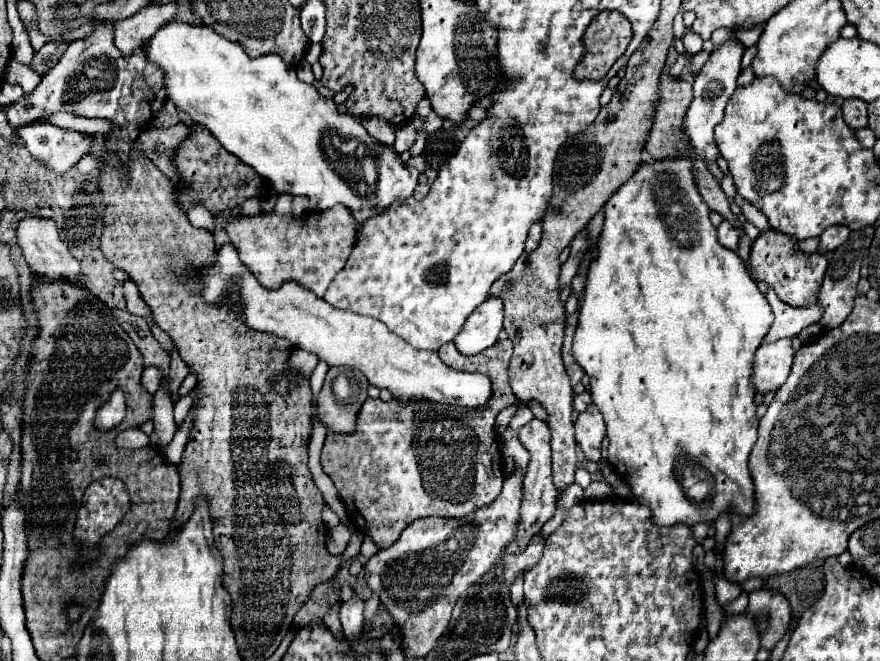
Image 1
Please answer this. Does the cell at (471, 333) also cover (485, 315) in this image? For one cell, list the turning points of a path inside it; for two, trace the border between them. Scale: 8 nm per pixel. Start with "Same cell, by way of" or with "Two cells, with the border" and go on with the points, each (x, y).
Same cell, by way of (470, 330)

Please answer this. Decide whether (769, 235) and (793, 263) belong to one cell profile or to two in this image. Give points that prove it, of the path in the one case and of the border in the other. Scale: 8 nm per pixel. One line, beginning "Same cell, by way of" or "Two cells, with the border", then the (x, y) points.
Same cell, by way of (784, 255)

